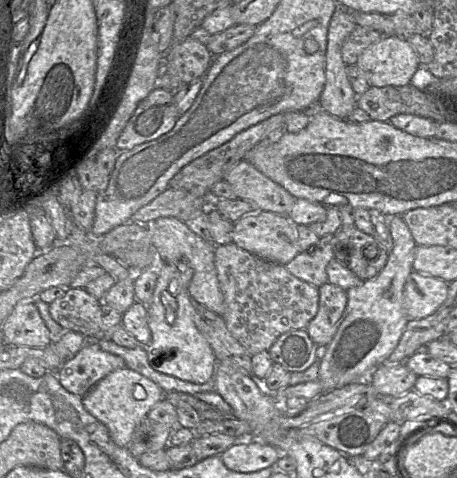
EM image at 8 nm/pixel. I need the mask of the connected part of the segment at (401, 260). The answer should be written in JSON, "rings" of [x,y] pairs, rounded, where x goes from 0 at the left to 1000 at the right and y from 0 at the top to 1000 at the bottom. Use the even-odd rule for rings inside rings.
{"rings":[[[880,450],[851,454],[860,521],[836,567],[759,607],[759,640],[744,680],[700,755],[696,797],[709,820],[803,795],[816,774],[847,755],[869,726],[895,672],[882,644],[882,607],[904,567],[910,506]]]}

